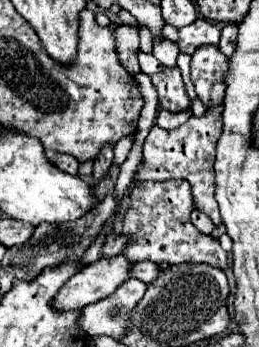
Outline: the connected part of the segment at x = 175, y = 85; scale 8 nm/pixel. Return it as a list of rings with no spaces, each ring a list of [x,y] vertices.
[[[166,66],[162,72],[154,74],[152,84],[158,92],[160,108],[166,108],[170,112],[180,112],[180,110],[188,108],[190,100],[184,90],[184,82],[182,82],[182,74],[180,74],[178,66],[174,66],[174,68]]]

